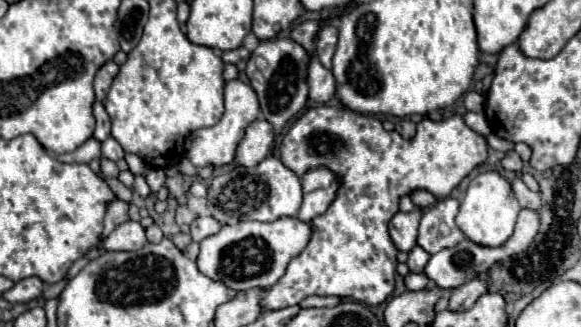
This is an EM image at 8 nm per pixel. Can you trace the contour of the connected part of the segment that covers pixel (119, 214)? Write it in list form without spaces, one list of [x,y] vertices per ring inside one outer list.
[[[113,200],[109,204],[109,210],[105,214],[105,232],[103,232],[103,236],[109,236],[115,226],[119,226],[119,224],[123,224],[123,222],[129,220],[127,208],[129,206],[125,202],[121,202],[121,200]]]

